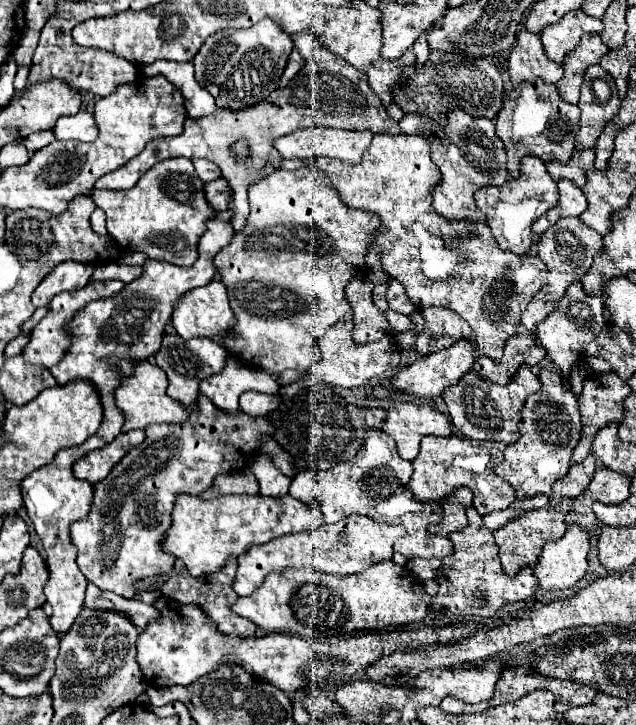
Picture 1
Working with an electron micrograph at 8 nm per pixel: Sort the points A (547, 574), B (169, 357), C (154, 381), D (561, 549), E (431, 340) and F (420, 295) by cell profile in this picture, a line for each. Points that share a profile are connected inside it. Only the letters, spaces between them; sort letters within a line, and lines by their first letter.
A D
B
C
E
F

